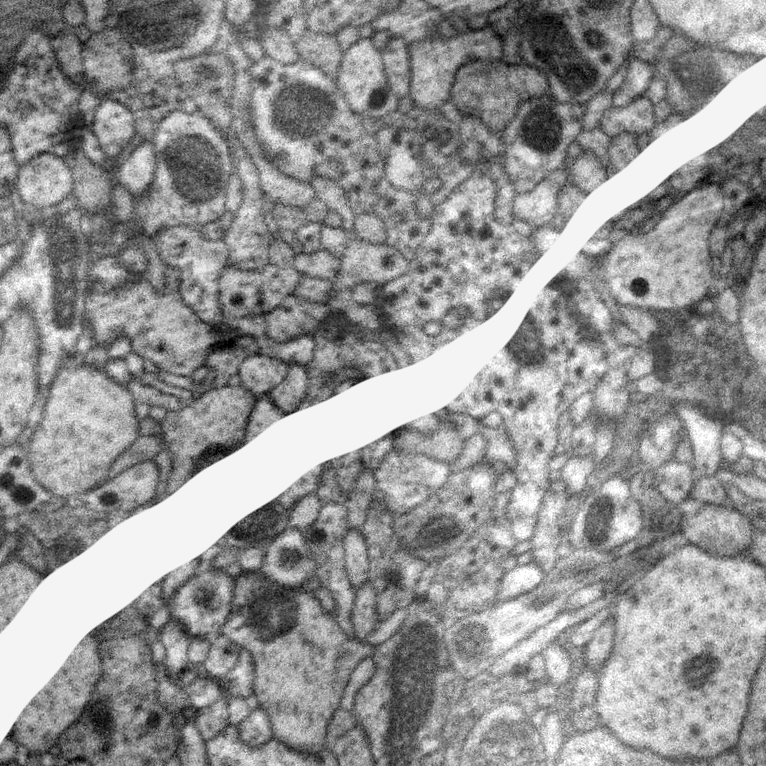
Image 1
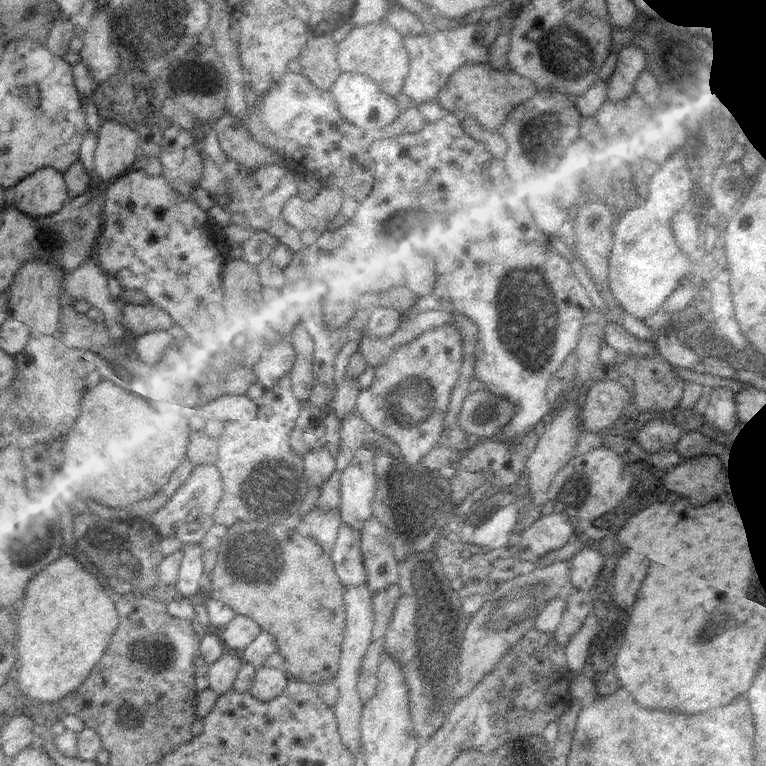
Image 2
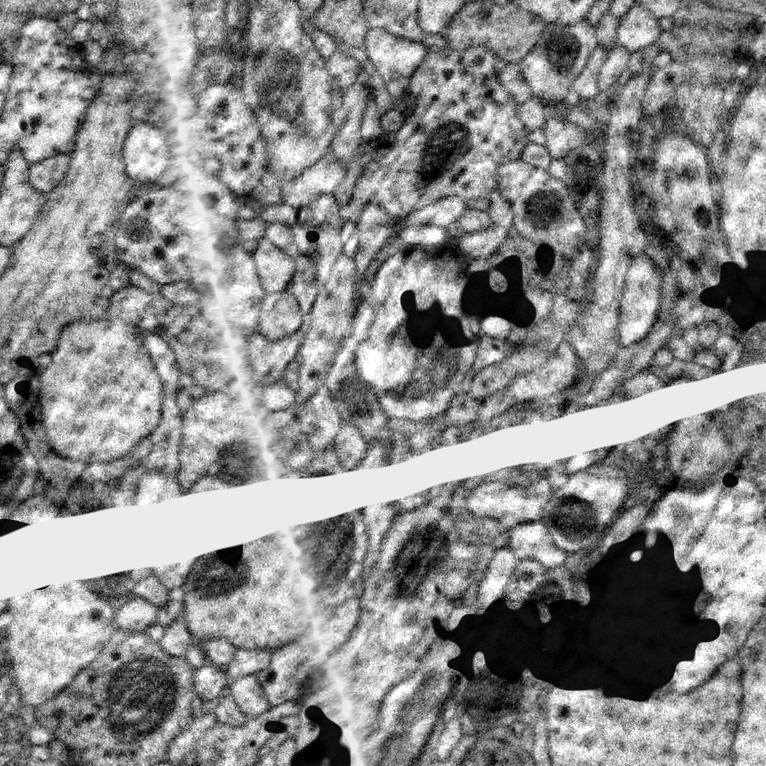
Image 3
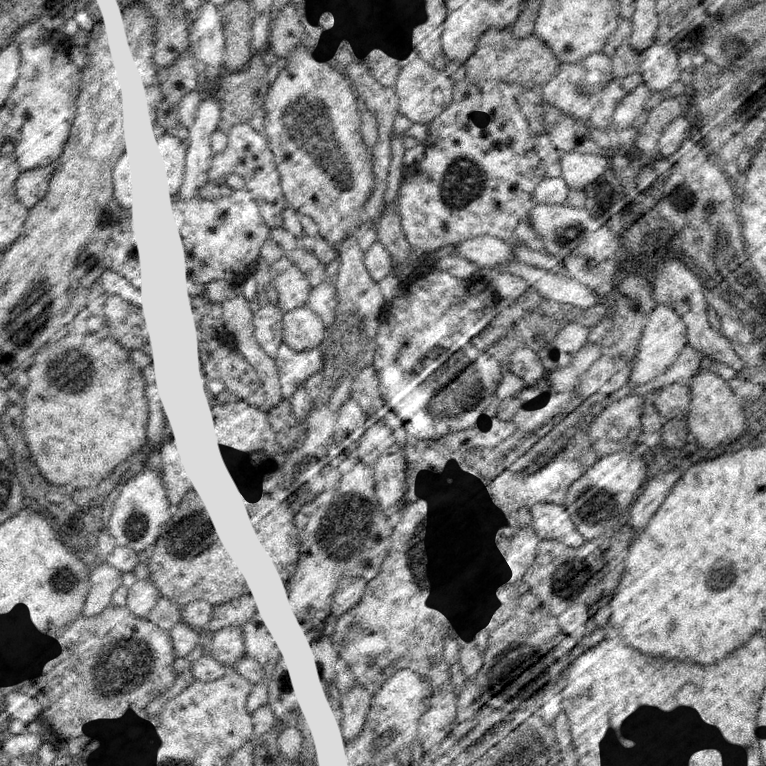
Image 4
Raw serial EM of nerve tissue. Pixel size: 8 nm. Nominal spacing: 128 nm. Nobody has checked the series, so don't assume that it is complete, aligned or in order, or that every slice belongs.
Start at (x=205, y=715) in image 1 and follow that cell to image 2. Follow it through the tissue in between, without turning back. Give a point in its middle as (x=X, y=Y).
(x=222, y=674)

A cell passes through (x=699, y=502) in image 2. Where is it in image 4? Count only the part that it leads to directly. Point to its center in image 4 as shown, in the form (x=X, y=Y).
(x=716, y=418)

